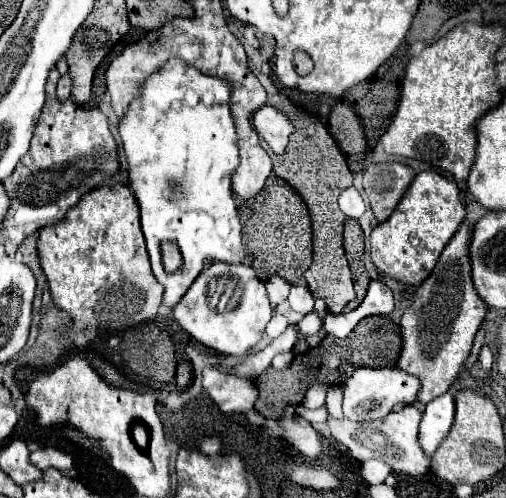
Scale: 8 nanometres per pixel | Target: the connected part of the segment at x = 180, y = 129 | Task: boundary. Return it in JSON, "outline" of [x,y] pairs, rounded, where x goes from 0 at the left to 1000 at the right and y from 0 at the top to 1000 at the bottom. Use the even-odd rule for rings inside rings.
{"outline":[[[336,120],[312,145],[304,145],[281,173],[281,189],[257,209],[245,237],[237,237],[237,273],[253,317],[257,378],[277,414],[277,446],[289,474],[300,546],[316,570],[324,570],[324,614],[340,631],[344,610],[360,602],[387,554],[399,546],[407,522],[435,522],[451,530],[482,526],[478,454],[470,414],[458,398],[455,353],[470,333],[466,257],[455,229],[455,173],[439,157],[407,153],[364,120]],[[320,486],[344,486],[360,506],[360,538],[352,546],[324,546],[312,494]]]}

